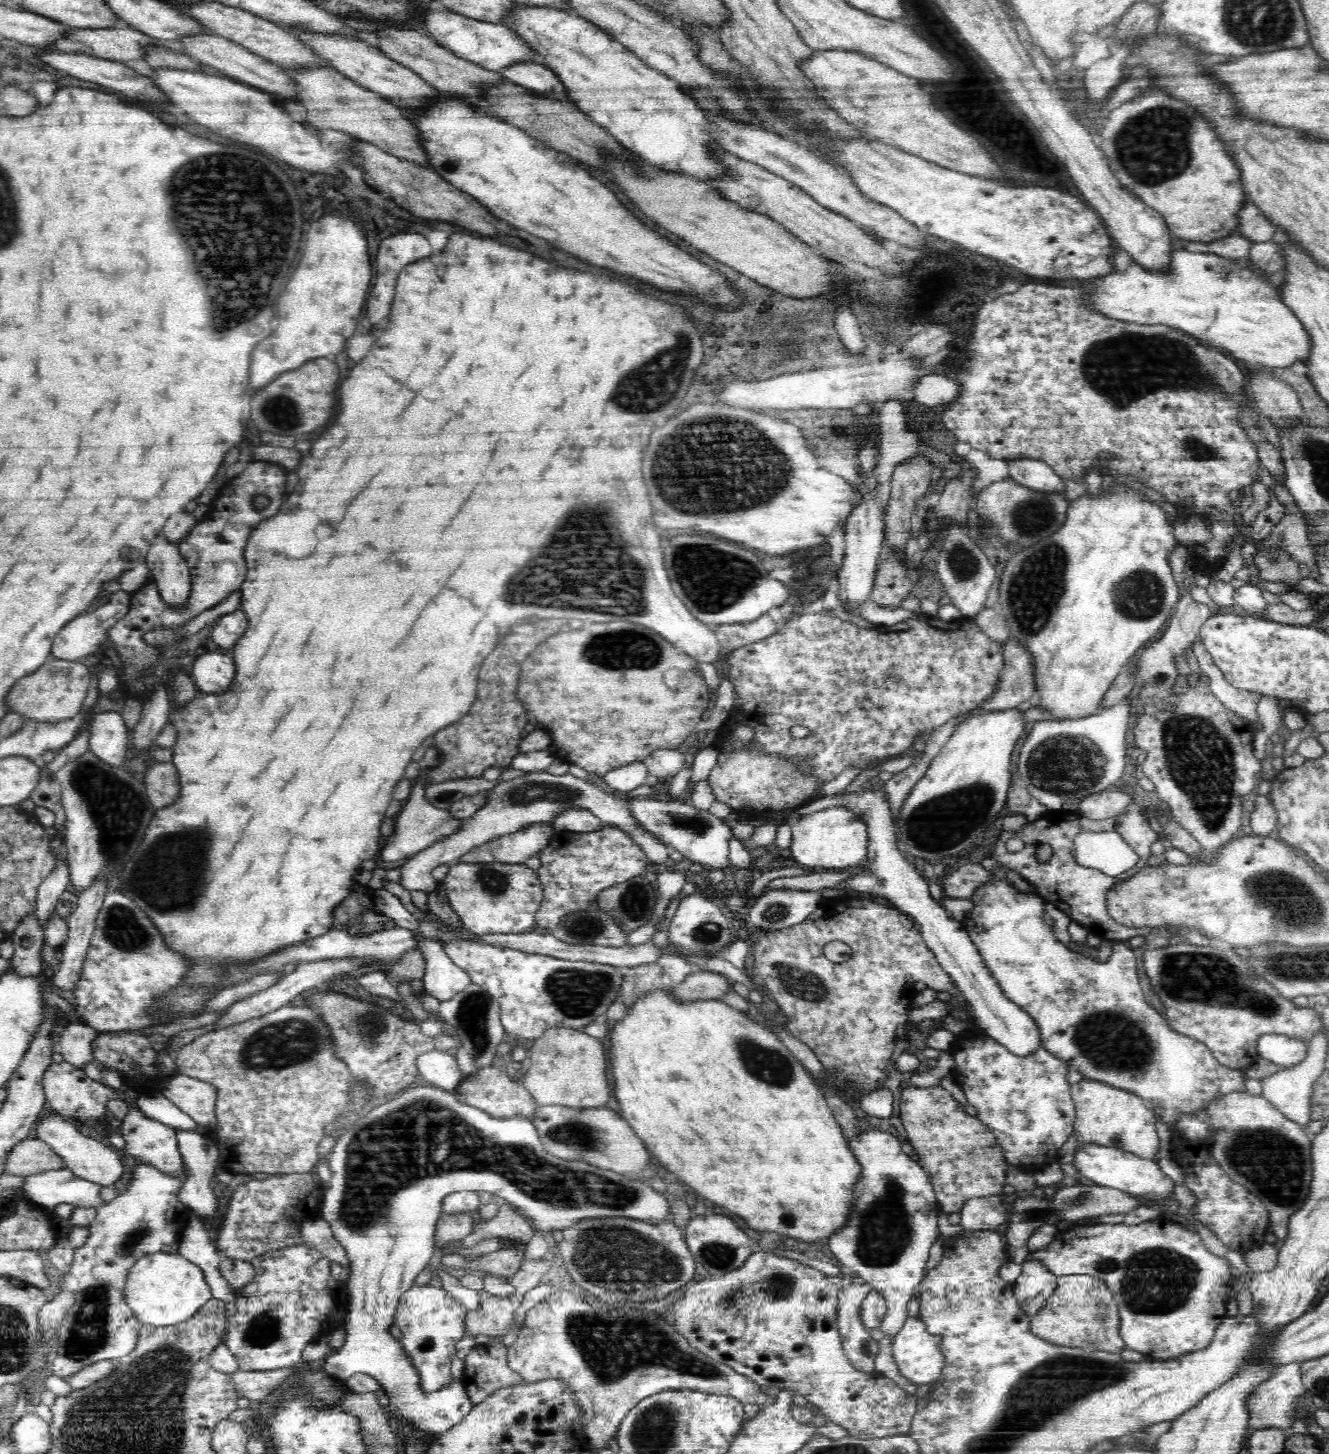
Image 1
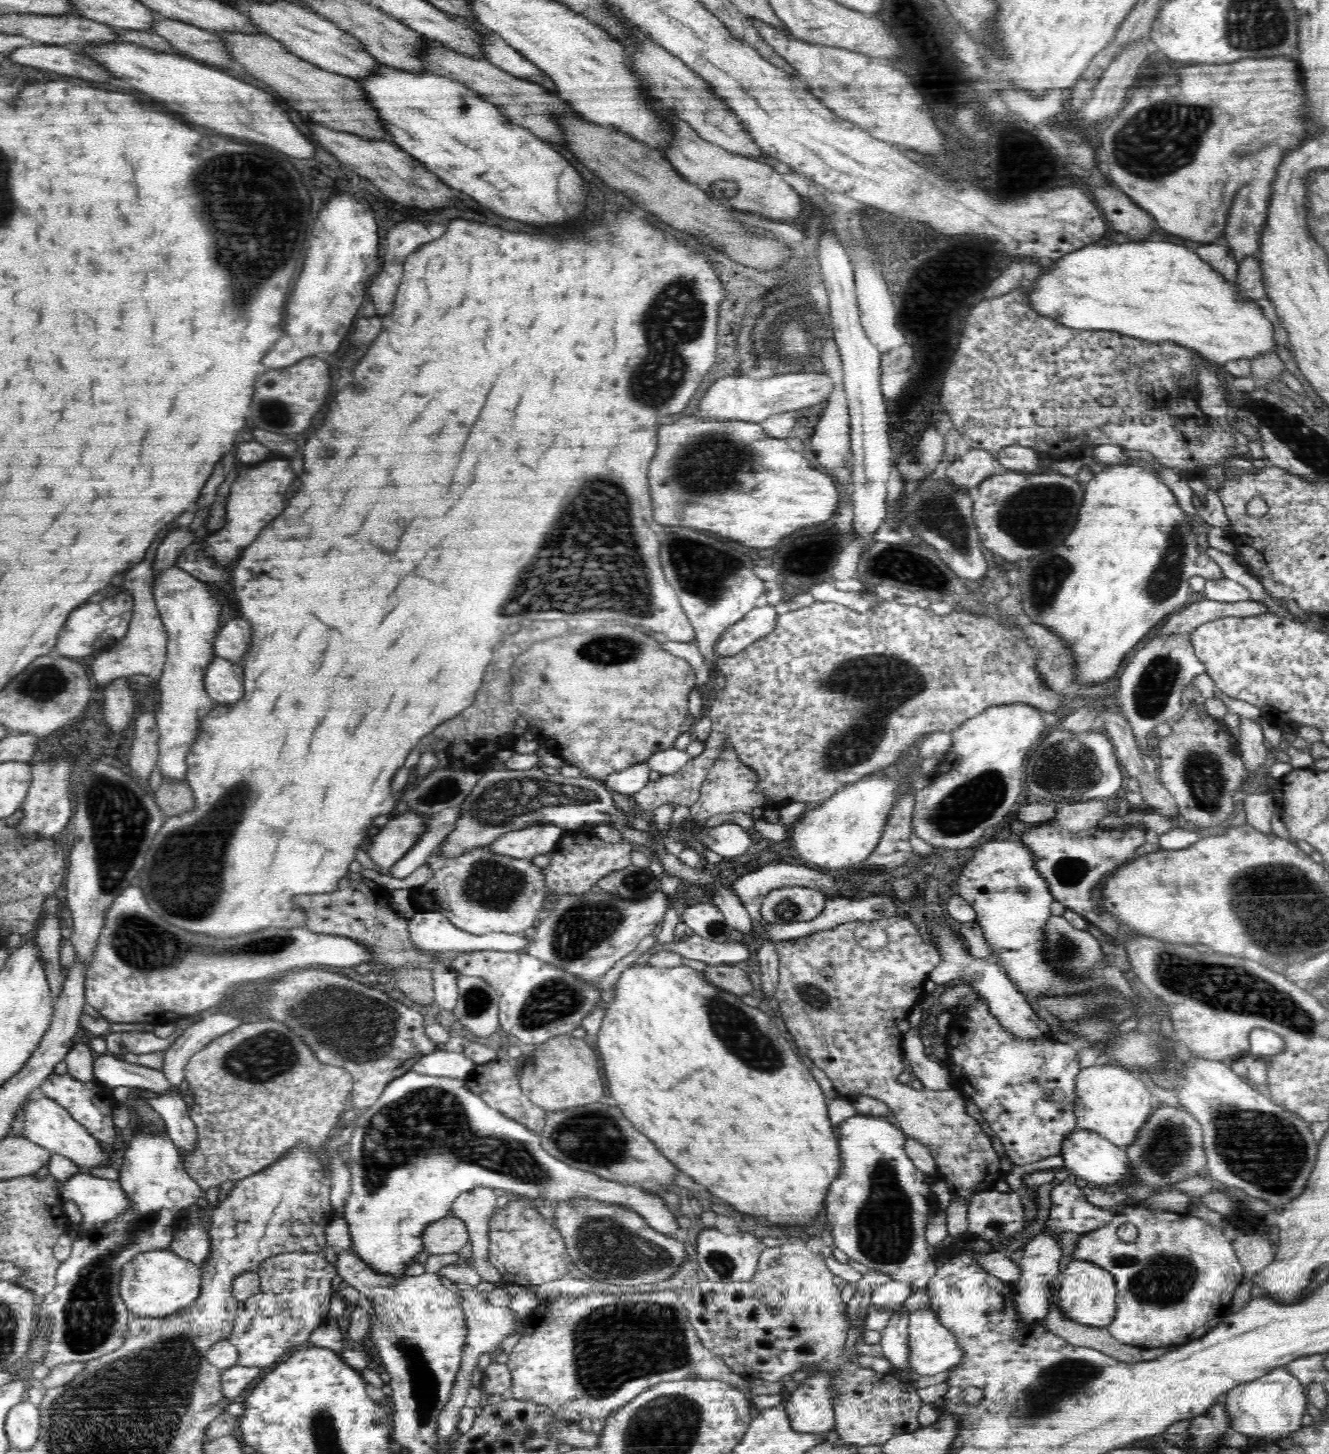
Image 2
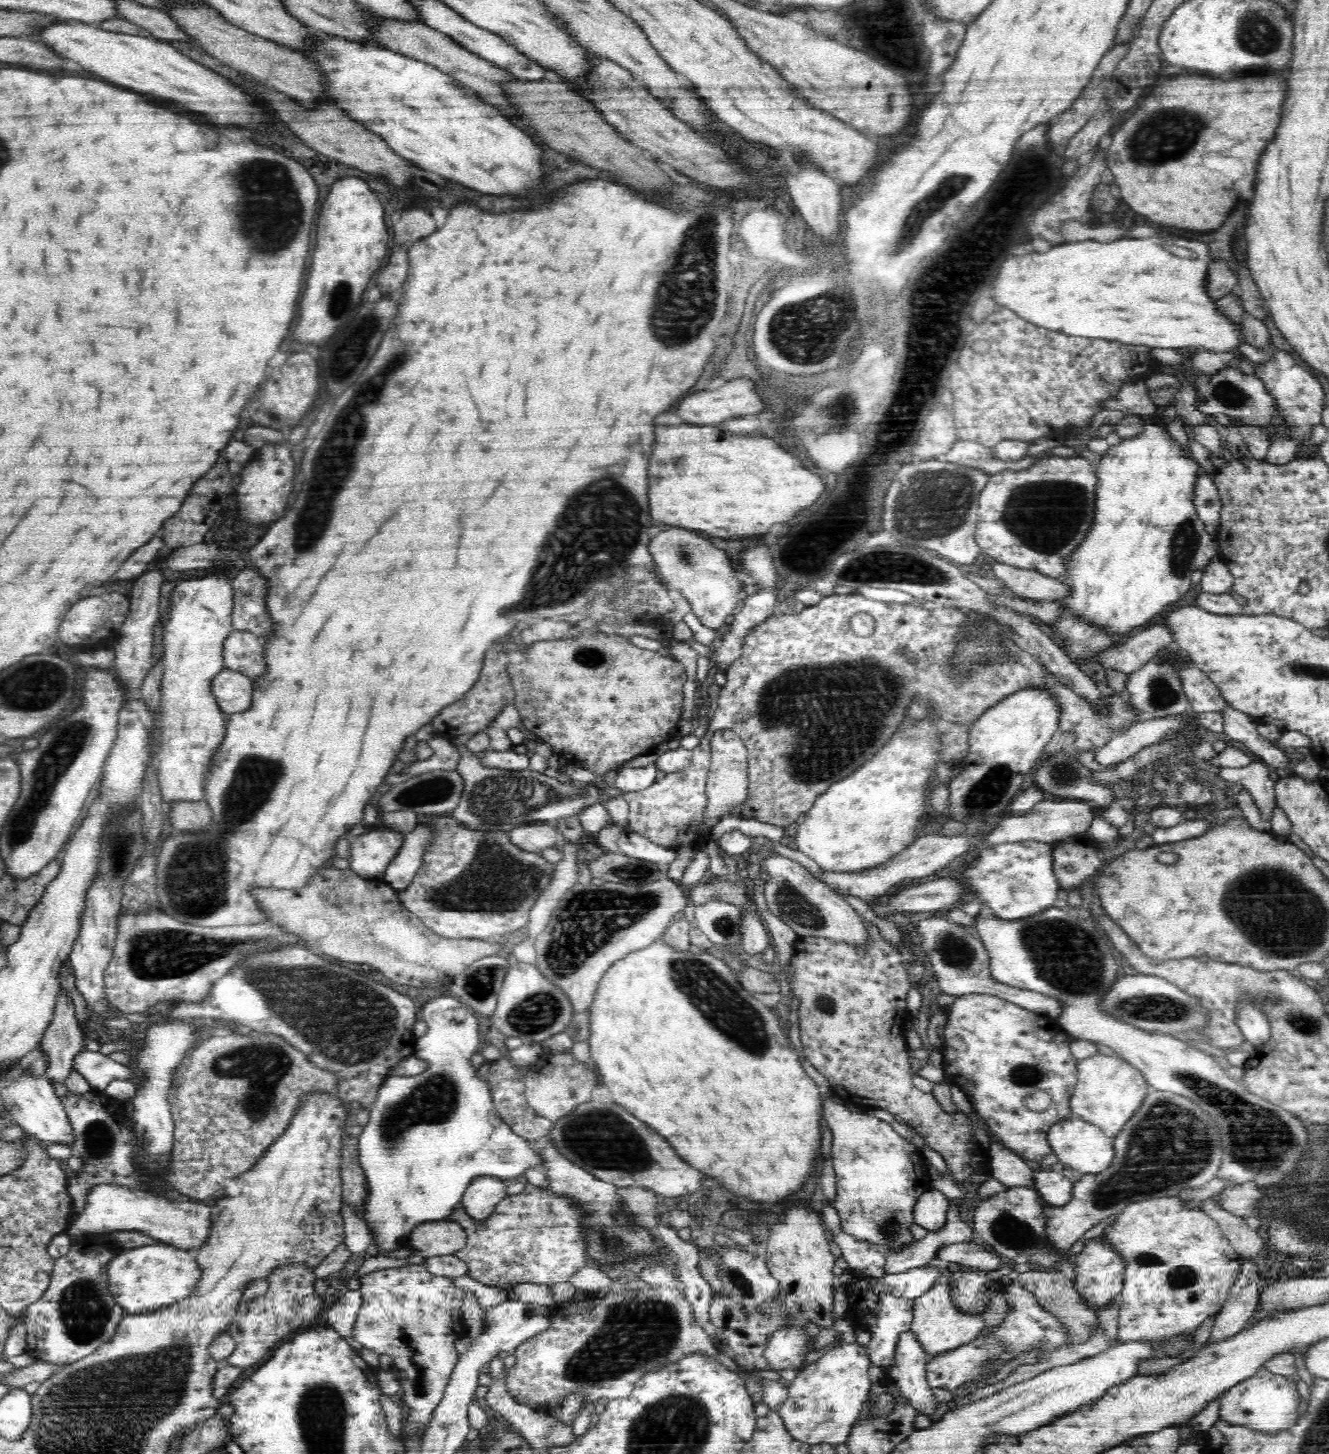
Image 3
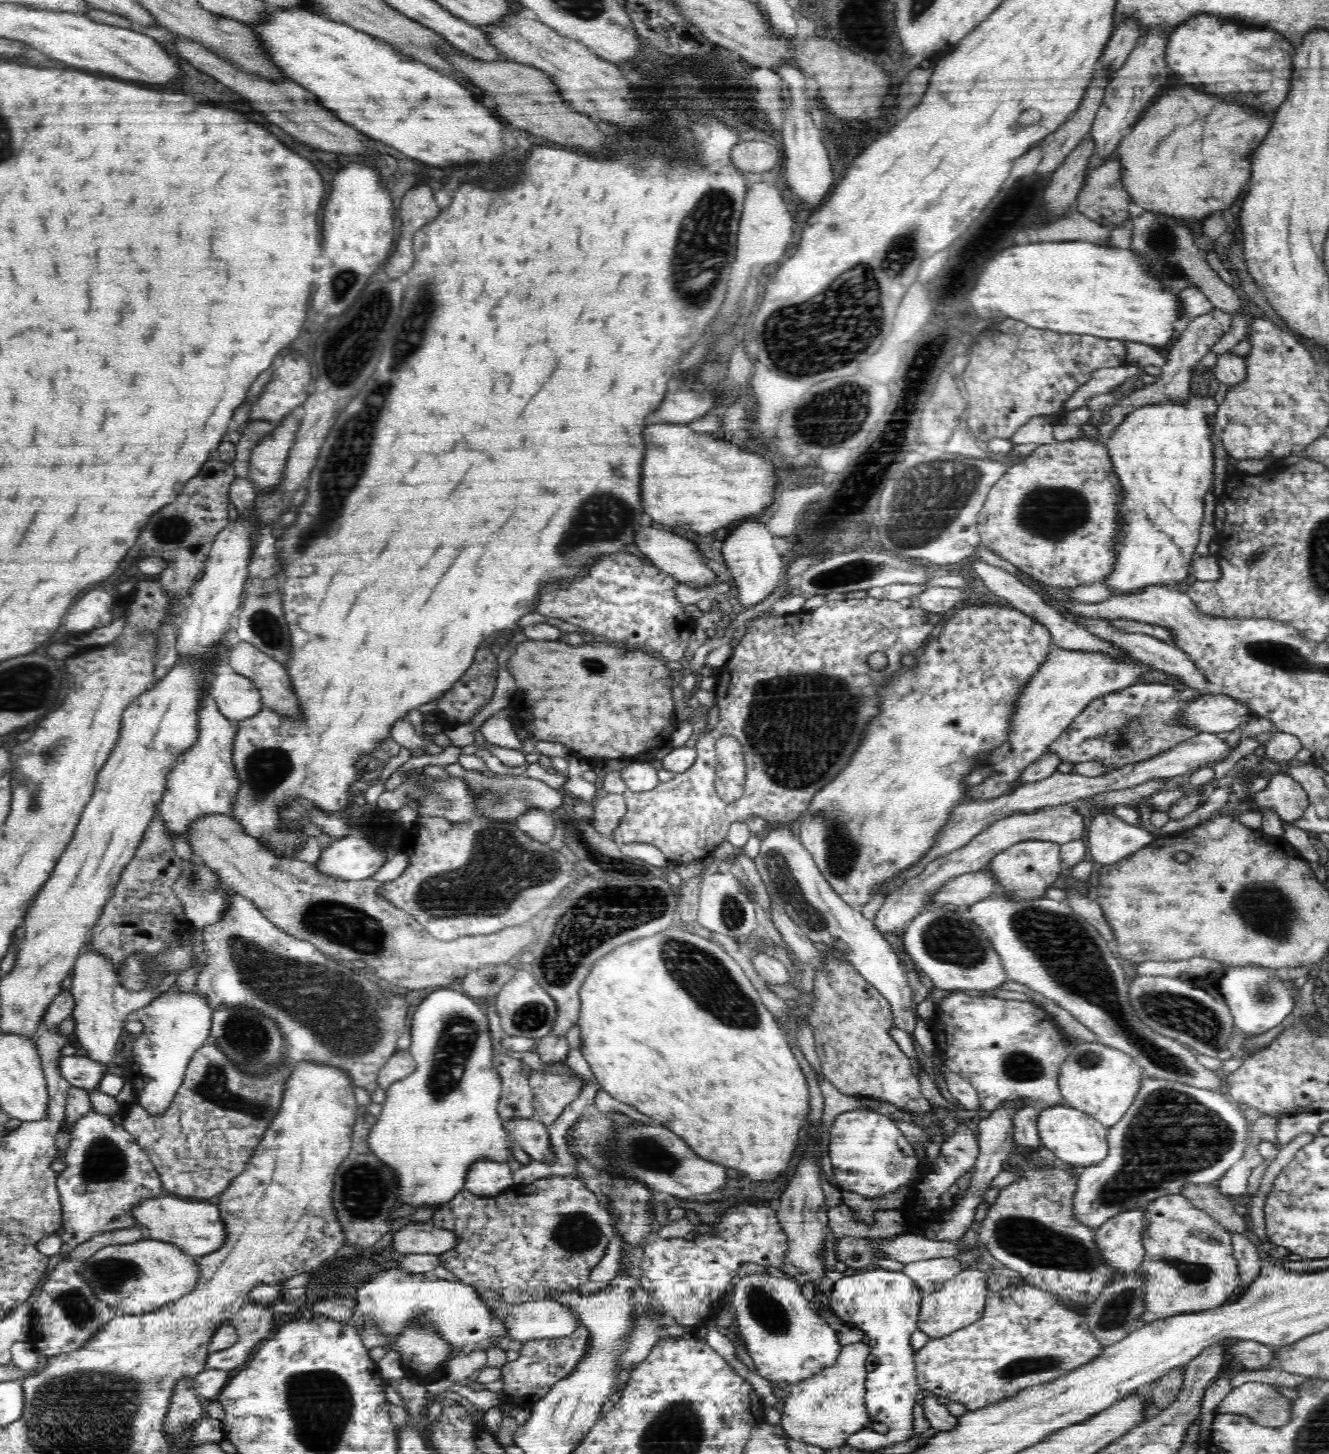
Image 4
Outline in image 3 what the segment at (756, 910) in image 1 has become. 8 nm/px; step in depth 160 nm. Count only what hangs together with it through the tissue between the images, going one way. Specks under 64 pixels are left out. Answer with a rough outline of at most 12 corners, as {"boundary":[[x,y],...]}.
{"boundary":[[800,862],[761,866],[767,908],[797,936],[868,943],[864,918]]}

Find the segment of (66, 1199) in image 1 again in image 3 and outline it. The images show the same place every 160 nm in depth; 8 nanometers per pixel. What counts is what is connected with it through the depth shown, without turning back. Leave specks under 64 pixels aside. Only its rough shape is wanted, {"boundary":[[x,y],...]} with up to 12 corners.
{"boundary":[[91,1189],[65,1234],[142,1231],[185,1251],[206,1244],[208,1201]]}

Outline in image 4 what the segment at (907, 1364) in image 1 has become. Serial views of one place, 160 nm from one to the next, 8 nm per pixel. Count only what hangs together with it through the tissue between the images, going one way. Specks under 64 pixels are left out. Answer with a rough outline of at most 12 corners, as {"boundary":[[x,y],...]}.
{"boundary":[[986,1268],[961,1270],[923,1292],[918,1329],[939,1339],[976,1322]]}

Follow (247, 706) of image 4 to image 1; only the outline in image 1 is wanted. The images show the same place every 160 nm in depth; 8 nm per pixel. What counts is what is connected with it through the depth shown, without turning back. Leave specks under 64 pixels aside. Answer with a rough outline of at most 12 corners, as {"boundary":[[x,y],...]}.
{"boundary":[[208,652],[191,677],[202,696],[230,688],[233,654]]}

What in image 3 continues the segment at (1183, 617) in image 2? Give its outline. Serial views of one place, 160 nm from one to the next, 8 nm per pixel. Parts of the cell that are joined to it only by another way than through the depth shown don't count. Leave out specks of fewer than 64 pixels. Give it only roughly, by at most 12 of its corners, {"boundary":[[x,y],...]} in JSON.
{"boundary":[[1161,624],[1102,649],[1094,659],[1125,675],[1173,642]]}

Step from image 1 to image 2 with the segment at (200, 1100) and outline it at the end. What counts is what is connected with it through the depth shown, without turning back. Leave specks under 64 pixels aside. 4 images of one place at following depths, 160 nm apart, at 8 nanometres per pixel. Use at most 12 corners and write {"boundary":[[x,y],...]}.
{"boundary":[[110,1055],[94,1059],[95,1081],[149,1095],[178,1091],[162,1071]]}

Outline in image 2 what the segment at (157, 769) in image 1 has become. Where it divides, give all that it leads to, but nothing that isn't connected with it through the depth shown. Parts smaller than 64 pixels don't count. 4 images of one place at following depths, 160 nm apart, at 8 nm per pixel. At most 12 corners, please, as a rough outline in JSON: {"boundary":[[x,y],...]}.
{"boundary":[[164,779],[151,792],[164,815],[192,812],[194,791],[185,781]]}

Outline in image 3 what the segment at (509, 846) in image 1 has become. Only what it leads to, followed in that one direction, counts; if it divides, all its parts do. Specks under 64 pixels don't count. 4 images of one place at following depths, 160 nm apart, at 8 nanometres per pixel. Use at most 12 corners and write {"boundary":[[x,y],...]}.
{"boundary":[[534,821],[508,831],[520,849],[537,852],[562,838],[556,824]]}

